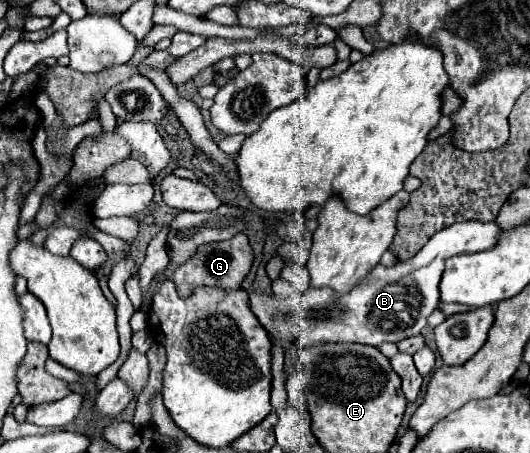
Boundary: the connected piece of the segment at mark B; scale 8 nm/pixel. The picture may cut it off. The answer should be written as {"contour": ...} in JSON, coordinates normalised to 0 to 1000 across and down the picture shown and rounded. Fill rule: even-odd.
{"contour":[[[930,488],[858,492],[828,510],[798,554],[779,563],[772,576],[753,576],[745,589],[711,585],[677,634],[640,660],[632,660],[617,638],[579,638],[575,647],[542,660],[523,660],[519,651],[496,651],[474,638],[474,682],[511,744],[549,748],[560,766],[591,766],[602,757],[749,757],[753,748],[791,740],[806,717],[806,700],[828,669],[828,616],[840,572],[934,545],[942,510],[945,506],[934,501]]]}

